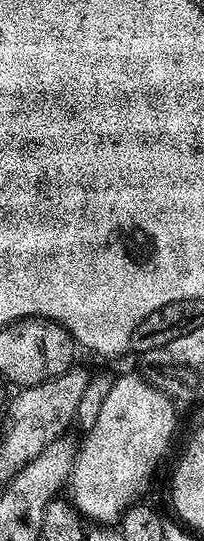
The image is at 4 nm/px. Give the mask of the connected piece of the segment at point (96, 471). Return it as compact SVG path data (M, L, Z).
M121 375L112 380L95 425L84 434L85 441L75 453L71 488L83 513L109 525L144 496L141 494L148 489L177 431L173 406L174 400L160 386L148 383L141 375Z

